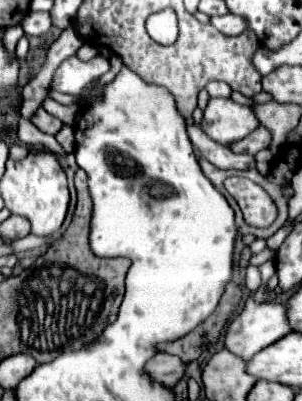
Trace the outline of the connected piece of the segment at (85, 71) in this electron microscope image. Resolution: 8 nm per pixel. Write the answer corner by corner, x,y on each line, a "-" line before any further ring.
95,55
91,61
69,57
55,71
51,89
57,89
69,95
79,95
91,81
95,81
107,71
109,71
109,59
103,55

